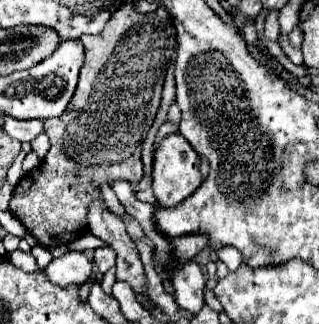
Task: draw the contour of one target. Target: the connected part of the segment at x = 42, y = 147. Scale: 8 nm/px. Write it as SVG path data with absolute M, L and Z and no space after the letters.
M40 133L36 139L32 139L32 141L30 141L30 145L32 145L32 151L36 151L36 153L40 155L40 159L44 159L44 157L46 157L46 153L48 153L48 149L50 149L48 137L46 137L44 133Z

